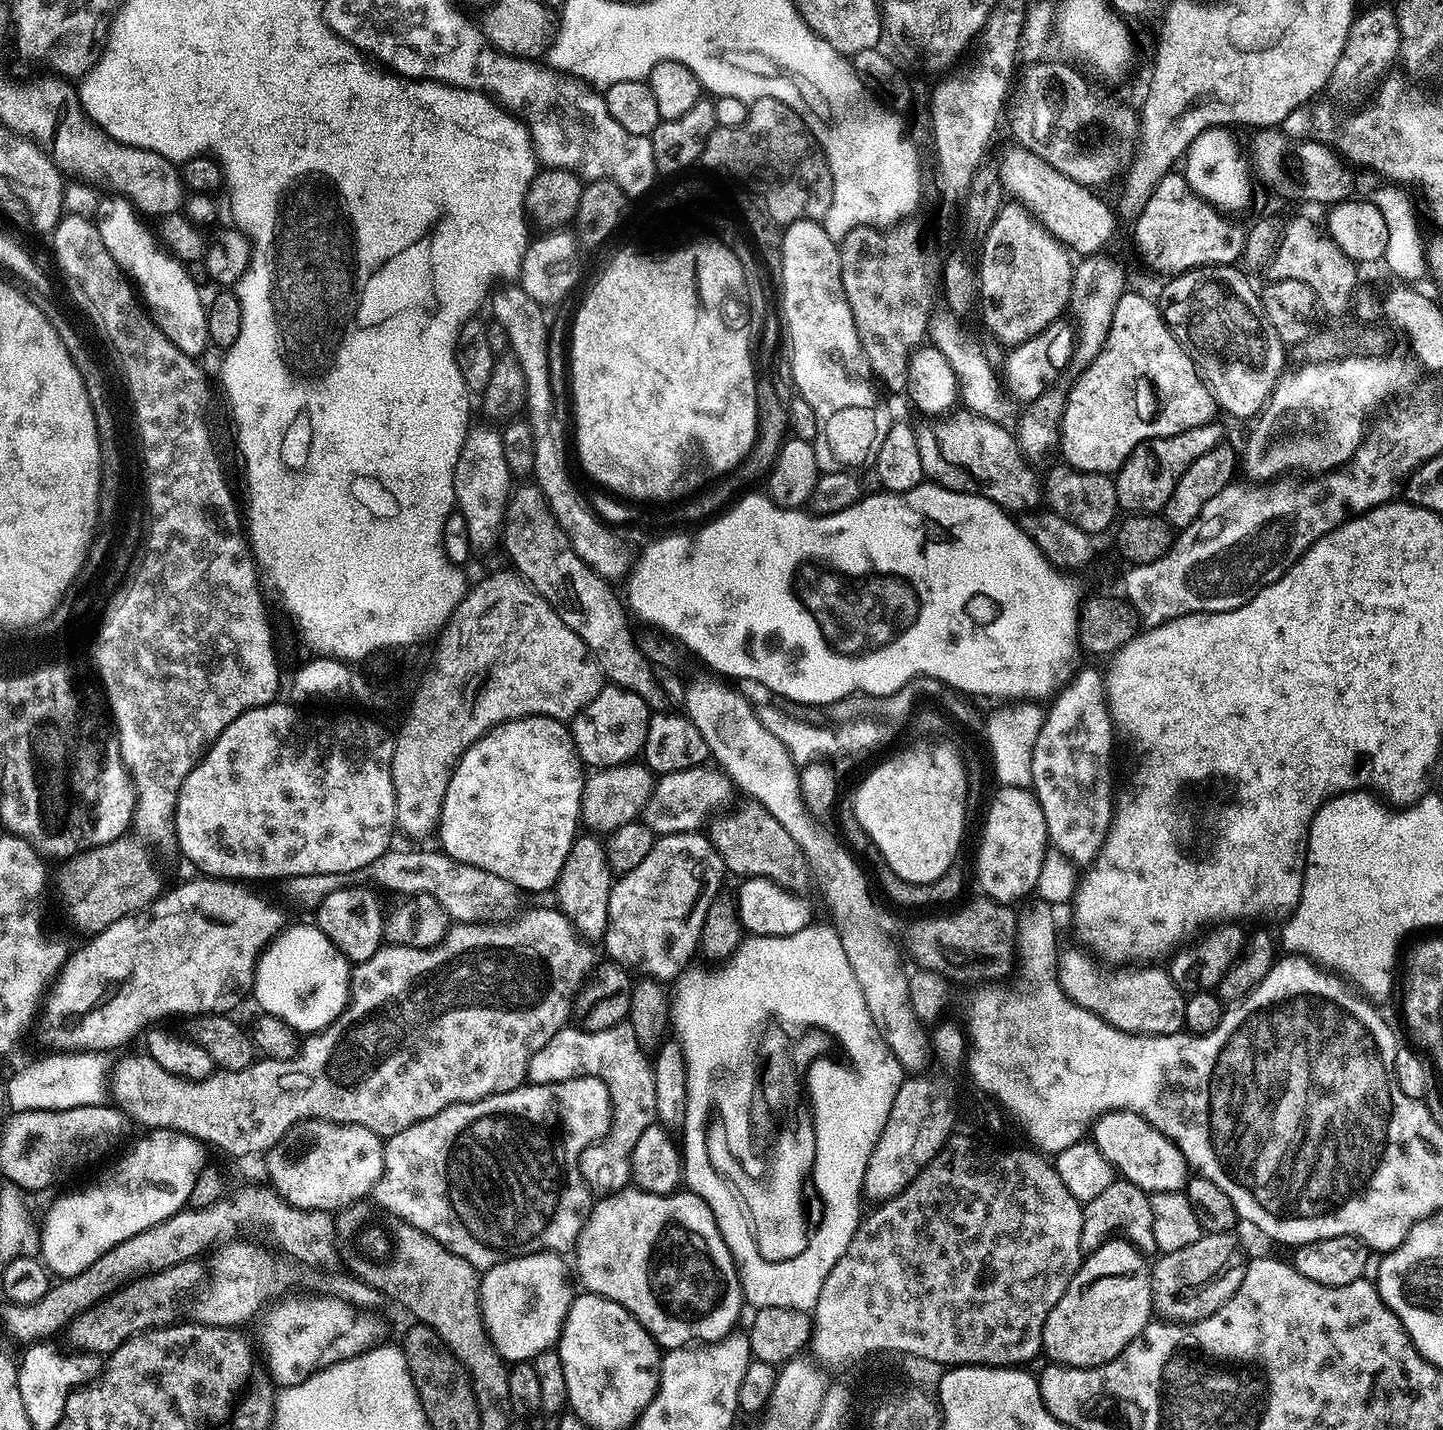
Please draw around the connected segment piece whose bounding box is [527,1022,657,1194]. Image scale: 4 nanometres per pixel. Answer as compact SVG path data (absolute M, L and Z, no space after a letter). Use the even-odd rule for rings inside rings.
M627 1022L610 1030L584 1032L575 1026L566 1026L528 1063L527 1079L533 1084L557 1084L573 1080L575 1076L599 1076L608 1087L612 1104L612 1125L608 1135L589 1146L580 1155L580 1173L589 1189L596 1194L618 1192L629 1187L632 1178L632 1155L646 1126L657 1123L654 1106L654 1074L649 1053L638 1046L634 1030Z

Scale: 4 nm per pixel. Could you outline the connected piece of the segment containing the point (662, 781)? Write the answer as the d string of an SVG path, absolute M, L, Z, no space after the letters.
M708 766L691 768L660 776L655 781L652 793L642 809L643 823L652 833L661 837L679 832L695 832L705 827L706 821L713 815L712 810L724 800L724 787L730 784L729 777L723 771L711 772L710 769Z

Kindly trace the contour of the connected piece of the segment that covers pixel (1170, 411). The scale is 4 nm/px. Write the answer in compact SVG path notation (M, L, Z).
M1132 290L1125 291L1118 302L1114 322L1110 322L1110 334L1106 334L1102 350L1075 379L1076 385L1066 392L1059 449L1064 452L1063 459L1070 467L1083 472L1115 474L1128 461L1128 455L1145 440L1182 434L1182 430L1211 424L1215 417L1212 415L1218 412L1216 399L1196 369L1196 363L1164 324L1164 315L1157 301L1147 300Z

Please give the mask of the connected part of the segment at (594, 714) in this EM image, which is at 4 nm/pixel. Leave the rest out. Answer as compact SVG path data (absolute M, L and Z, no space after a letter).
M609 683L570 721L576 753L589 769L609 768L635 761L643 753L650 710L638 694Z

